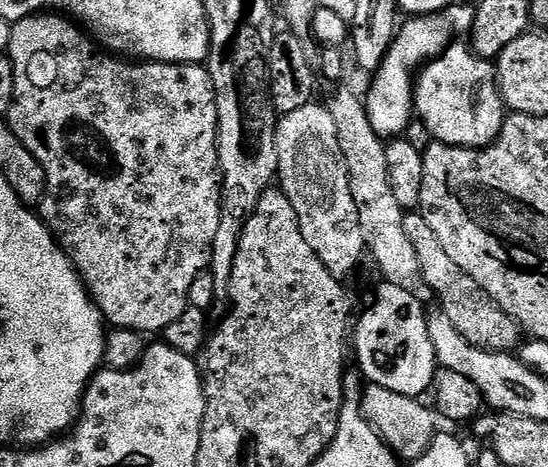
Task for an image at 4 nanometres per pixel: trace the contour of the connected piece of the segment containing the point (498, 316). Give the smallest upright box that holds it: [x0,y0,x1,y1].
[404,210,522,352]

